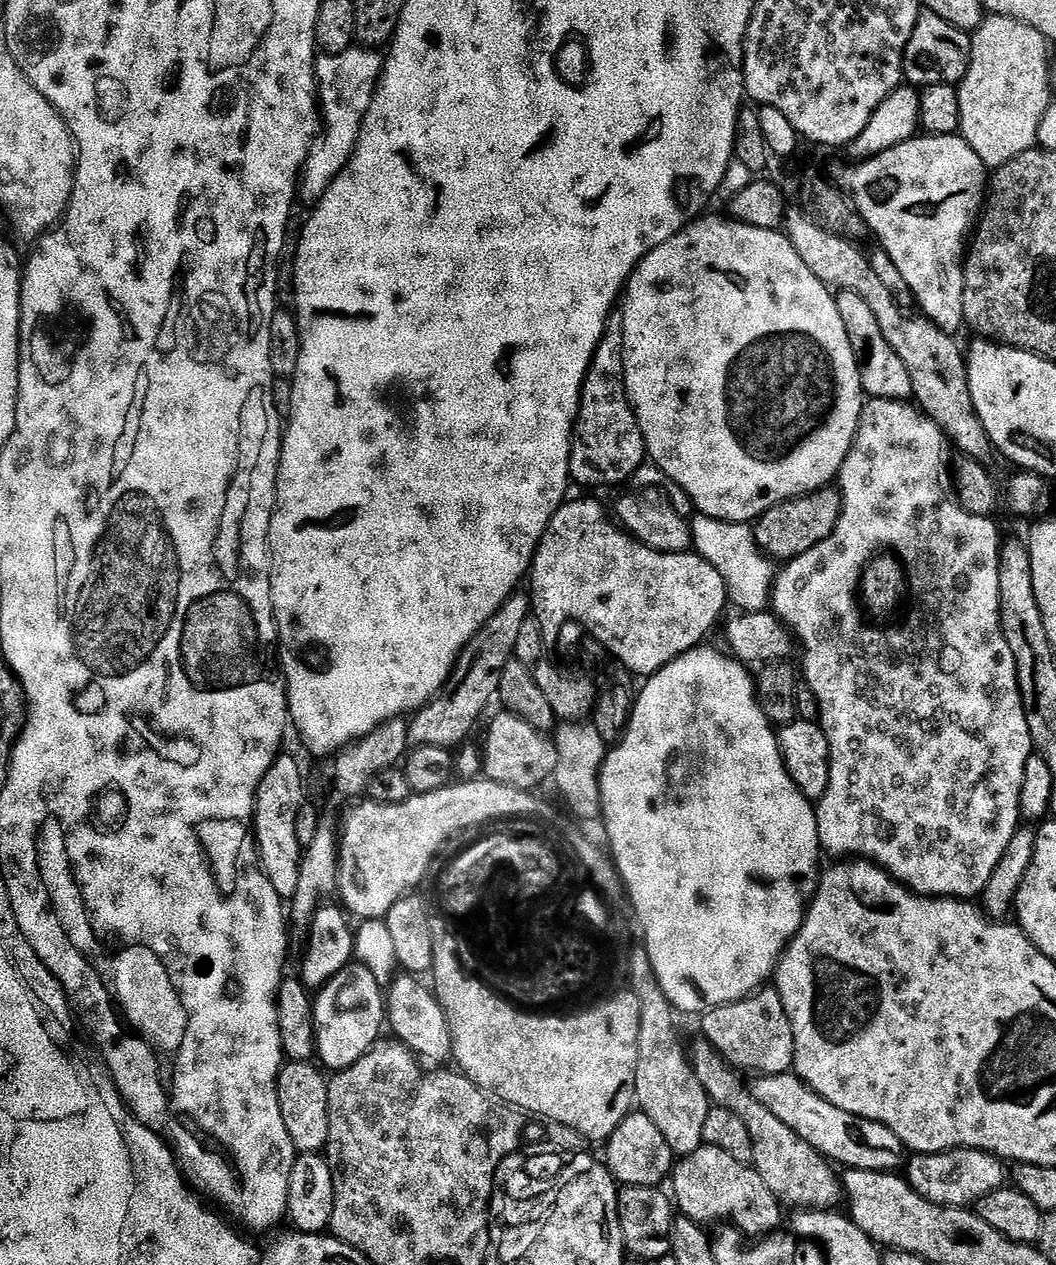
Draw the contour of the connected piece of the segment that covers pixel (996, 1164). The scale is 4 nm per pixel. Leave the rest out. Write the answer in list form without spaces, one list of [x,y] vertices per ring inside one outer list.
[[[981,1148],[926,1152],[913,1155],[907,1161],[906,1179],[919,1196],[926,1198],[932,1204],[943,1208],[971,1209],[986,1195],[1005,1187],[1006,1164],[1000,1157],[992,1152],[984,1152]]]

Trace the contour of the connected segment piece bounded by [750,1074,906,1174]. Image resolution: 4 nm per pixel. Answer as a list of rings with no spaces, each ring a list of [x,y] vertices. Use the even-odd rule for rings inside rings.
[[[794,1074],[757,1075],[753,1080],[756,1081],[751,1081],[750,1091],[755,1100],[762,1102],[762,1106],[766,1106],[766,1110],[770,1110],[774,1118],[786,1122],[786,1126],[790,1126],[790,1130],[794,1130],[798,1138],[814,1146],[833,1165],[845,1164],[848,1168],[857,1168],[857,1173],[860,1174],[892,1174],[905,1167],[906,1149],[903,1142],[896,1137],[894,1130],[890,1130],[882,1122],[838,1110],[838,1106],[826,1102]]]

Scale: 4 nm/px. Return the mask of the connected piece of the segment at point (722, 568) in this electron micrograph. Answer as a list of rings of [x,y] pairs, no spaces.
[[[696,514],[693,517],[690,520],[692,548],[696,555],[710,562],[710,566],[714,566],[718,574],[722,574],[731,607],[740,612],[765,611],[772,595],[774,564],[757,547],[753,529],[748,524],[731,524],[709,516]]]

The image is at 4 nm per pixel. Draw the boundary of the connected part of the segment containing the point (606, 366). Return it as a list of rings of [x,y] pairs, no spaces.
[[[620,314],[609,316],[608,323],[604,326],[604,337],[600,339],[600,345],[596,347],[595,354],[592,355],[592,363],[588,366],[588,373],[584,375],[584,384],[580,387],[580,410],[576,413],[576,423],[572,429],[572,449],[570,450],[570,462],[568,471],[571,479],[580,484],[620,484],[623,480],[628,480],[640,468],[640,463],[645,463],[646,449],[642,430],[636,421],[636,415],[632,409],[632,404],[628,401],[626,386],[624,385],[624,317]]]

